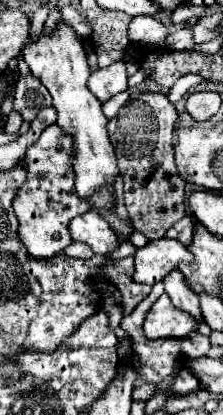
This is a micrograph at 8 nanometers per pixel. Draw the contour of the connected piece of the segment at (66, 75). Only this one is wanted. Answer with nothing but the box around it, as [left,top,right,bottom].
[21,19,119,197]

